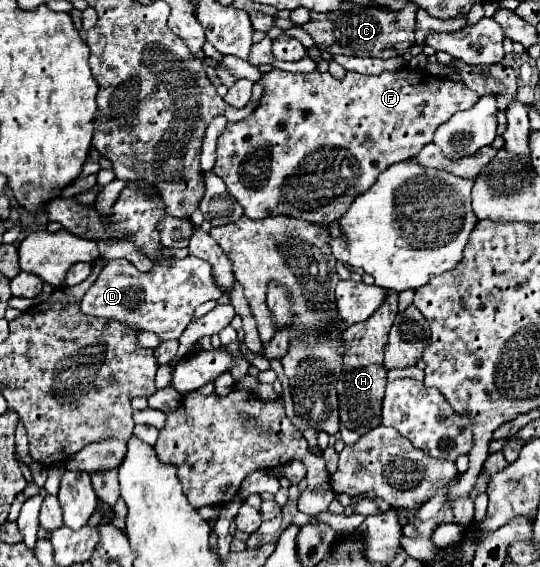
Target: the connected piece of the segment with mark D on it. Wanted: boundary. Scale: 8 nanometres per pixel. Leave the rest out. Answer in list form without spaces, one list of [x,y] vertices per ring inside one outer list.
[[[196,256],[168,258],[148,272],[140,272],[128,260],[106,260],[96,282],[84,294],[80,308],[84,314],[112,318],[138,332],[154,332],[160,342],[168,342],[182,336],[200,304],[218,300],[222,294],[224,292],[212,274],[212,266]]]

